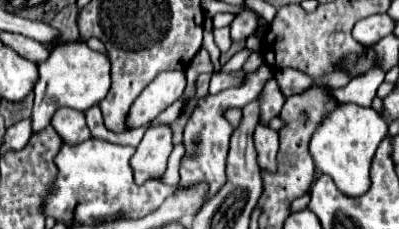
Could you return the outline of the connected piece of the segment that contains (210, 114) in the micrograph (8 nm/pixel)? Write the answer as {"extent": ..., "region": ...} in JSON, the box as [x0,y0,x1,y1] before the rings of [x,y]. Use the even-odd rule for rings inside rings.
{"extent":[179,64,273,202],"region":[[[263,64],[257,72],[251,72],[245,78],[243,86],[229,88],[215,96],[205,96],[197,100],[197,108],[185,126],[185,150],[187,152],[181,160],[181,180],[179,180],[181,188],[191,188],[193,184],[205,182],[207,184],[205,202],[207,202],[213,194],[217,194],[225,186],[225,162],[227,162],[227,152],[229,152],[229,136],[233,134],[233,126],[225,120],[225,110],[245,108],[245,104],[253,102],[271,74],[273,70],[267,64]]]}

